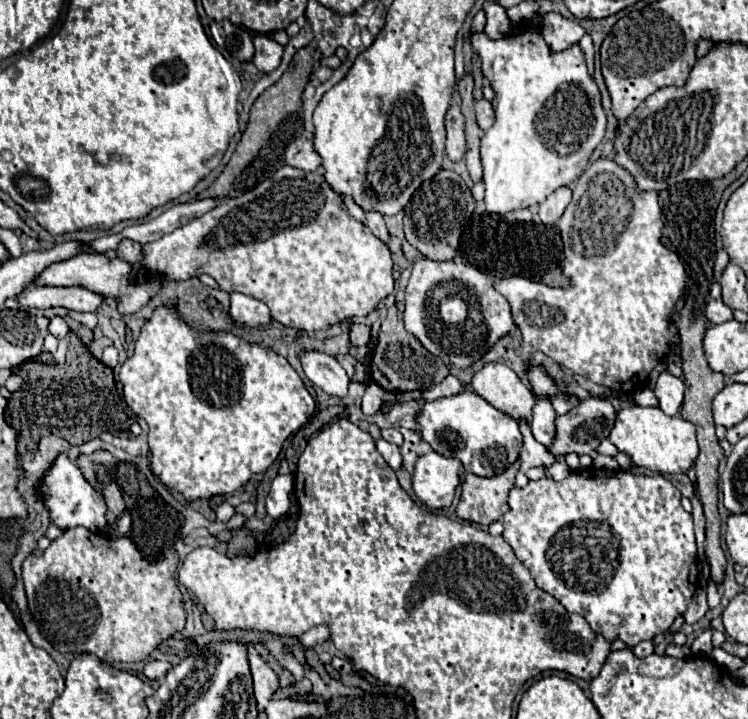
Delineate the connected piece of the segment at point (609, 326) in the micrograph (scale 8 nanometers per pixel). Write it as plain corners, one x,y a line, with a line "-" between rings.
598,158
592,162
582,176
576,178
572,202
558,220
564,244
562,272
570,280
570,286
548,288
542,282
532,282
522,276
494,280
494,288
512,308
514,322
524,342
574,374
586,376
616,392
636,392
644,388
648,374
670,352
674,336
668,330
668,320
686,286
686,270
680,258
660,242
662,224
658,194
654,190
640,190
634,176
618,166
614,158

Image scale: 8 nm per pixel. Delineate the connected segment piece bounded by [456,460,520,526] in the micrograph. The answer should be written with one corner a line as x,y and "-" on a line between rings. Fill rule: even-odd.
516,460
506,472
482,478
476,474
466,474
462,480
462,494
456,508
456,516
476,524
492,524
508,512
508,492
514,486
514,476
520,468

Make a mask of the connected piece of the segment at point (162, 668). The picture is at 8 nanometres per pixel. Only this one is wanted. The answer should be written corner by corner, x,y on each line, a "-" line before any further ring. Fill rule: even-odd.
152,660
152,662
146,662
144,676
148,680
160,680
162,676
166,676
168,670
170,670
170,662
166,662
166,660

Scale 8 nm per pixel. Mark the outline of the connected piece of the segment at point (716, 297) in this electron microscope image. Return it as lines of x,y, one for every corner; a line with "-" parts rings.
712,284
712,288
710,288
710,302
706,306
706,318
712,324
722,324
724,320
732,318
732,310
722,302
720,284

